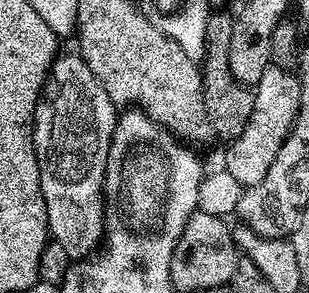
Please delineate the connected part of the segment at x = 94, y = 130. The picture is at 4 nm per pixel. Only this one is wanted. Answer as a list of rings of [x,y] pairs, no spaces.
[[[79,53],[57,54],[44,80],[44,90],[36,102],[32,118],[32,140],[40,170],[42,197],[46,201],[48,234],[70,257],[87,257],[101,246],[104,237],[104,170],[108,164],[108,150],[118,122],[117,104],[110,101],[106,89],[90,73]]]

